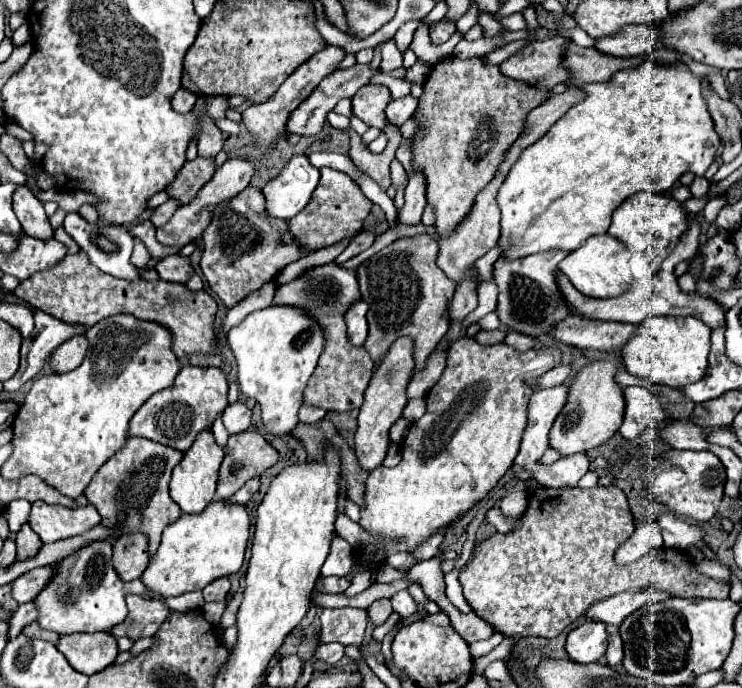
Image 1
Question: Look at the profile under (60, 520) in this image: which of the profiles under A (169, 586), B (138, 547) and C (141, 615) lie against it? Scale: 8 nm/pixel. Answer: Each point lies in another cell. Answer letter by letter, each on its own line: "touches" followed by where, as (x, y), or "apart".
A: apart
B: apart
C: apart

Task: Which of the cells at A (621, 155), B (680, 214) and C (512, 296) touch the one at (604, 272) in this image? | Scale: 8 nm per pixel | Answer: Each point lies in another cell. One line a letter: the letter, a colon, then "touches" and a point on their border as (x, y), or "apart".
A: touches (585, 241)
B: touches (625, 248)
C: touches (559, 262)

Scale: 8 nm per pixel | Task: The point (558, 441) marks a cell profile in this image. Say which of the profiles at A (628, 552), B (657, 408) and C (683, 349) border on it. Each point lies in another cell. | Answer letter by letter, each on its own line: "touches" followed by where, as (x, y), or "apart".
A: apart
B: touches (625, 408)
C: touches (621, 358)

